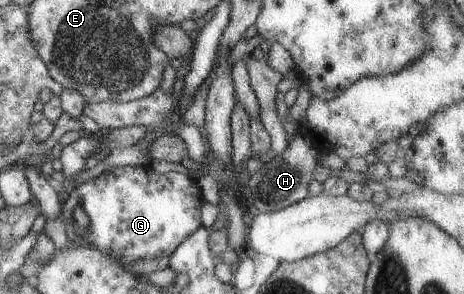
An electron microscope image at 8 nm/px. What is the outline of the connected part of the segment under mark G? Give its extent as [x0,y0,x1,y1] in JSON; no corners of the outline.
[62,165,202,261]

